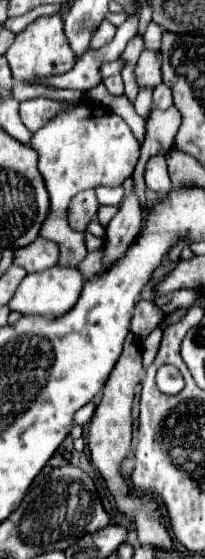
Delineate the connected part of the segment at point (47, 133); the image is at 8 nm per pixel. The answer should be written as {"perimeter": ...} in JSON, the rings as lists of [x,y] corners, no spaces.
{"perimeter":[[[73,104],[73,110],[67,114],[59,114],[47,126],[31,136],[31,148],[39,154],[39,172],[45,180],[51,206],[49,214],[41,226],[39,236],[53,240],[59,244],[59,260],[57,266],[77,268],[77,264],[87,256],[85,250],[85,234],[71,230],[65,212],[69,200],[83,190],[107,186],[121,186],[123,180],[131,178],[135,164],[139,160],[139,142],[135,140],[131,128],[123,122],[121,116],[109,114],[105,108],[89,110],[85,106]]]}

